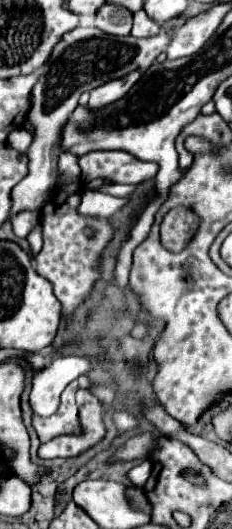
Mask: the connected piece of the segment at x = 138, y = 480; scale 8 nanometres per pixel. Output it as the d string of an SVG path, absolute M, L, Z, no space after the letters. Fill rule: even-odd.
M143 461L141 465L129 469L127 479L129 479L135 487L143 487L143 485L147 483L147 479L149 479L149 461Z

